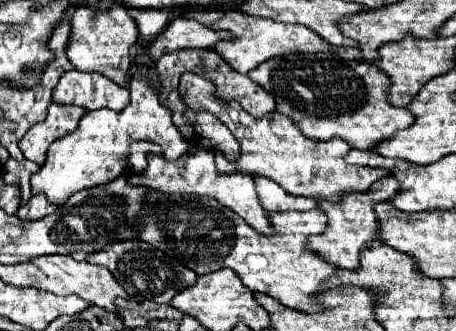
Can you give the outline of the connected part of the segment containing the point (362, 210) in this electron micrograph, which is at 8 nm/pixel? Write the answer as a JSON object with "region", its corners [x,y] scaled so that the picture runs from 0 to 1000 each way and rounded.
{"region":[[[842,535],[838,547],[825,547],[825,559],[816,559],[811,577],[803,577],[803,583],[789,583],[789,589],[763,583],[759,601],[750,601],[750,613],[741,613],[741,619],[702,601],[697,625],[706,637],[715,637],[719,686],[706,710],[680,716],[680,752],[689,752],[693,764],[711,764],[706,776],[715,776],[715,789],[732,789],[750,813],[763,813],[763,819],[789,813],[794,752],[803,752],[811,734],[838,734],[833,728],[833,680],[820,650],[820,619],[864,601],[877,583],[873,571],[877,571],[877,559],[873,559],[868,535]]]}

